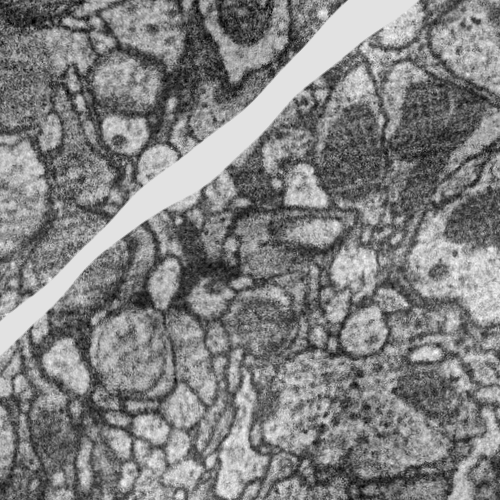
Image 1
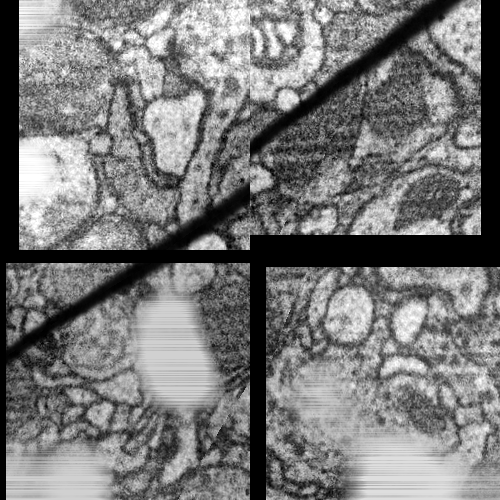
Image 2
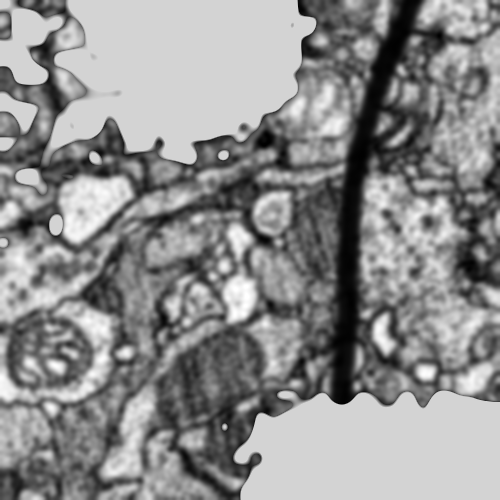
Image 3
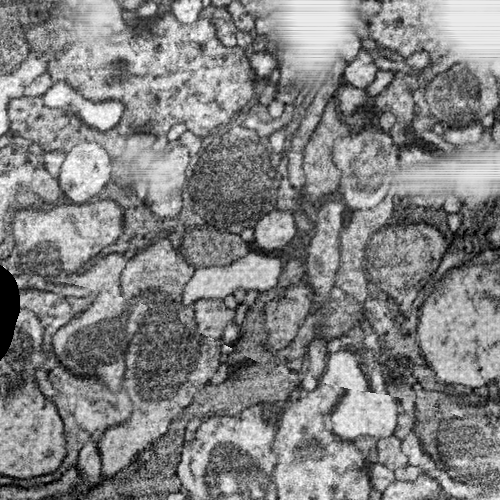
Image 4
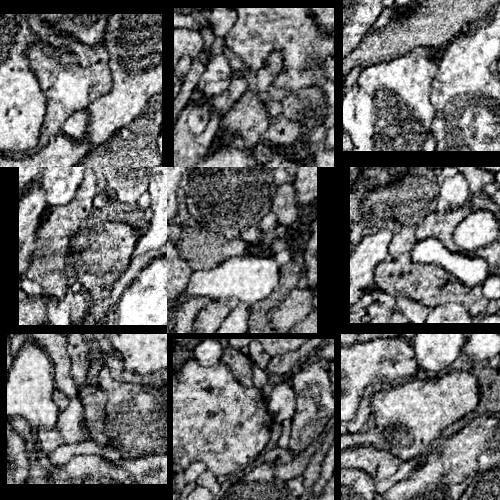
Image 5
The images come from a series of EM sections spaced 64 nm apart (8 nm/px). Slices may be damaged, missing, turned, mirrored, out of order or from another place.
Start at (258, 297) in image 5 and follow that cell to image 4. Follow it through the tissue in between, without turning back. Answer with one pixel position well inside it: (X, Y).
(257, 273)

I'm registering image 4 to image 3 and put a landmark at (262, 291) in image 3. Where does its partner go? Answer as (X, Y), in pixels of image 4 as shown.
(204, 267)

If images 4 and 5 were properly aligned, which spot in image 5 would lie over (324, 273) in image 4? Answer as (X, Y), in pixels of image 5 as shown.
(23, 268)

